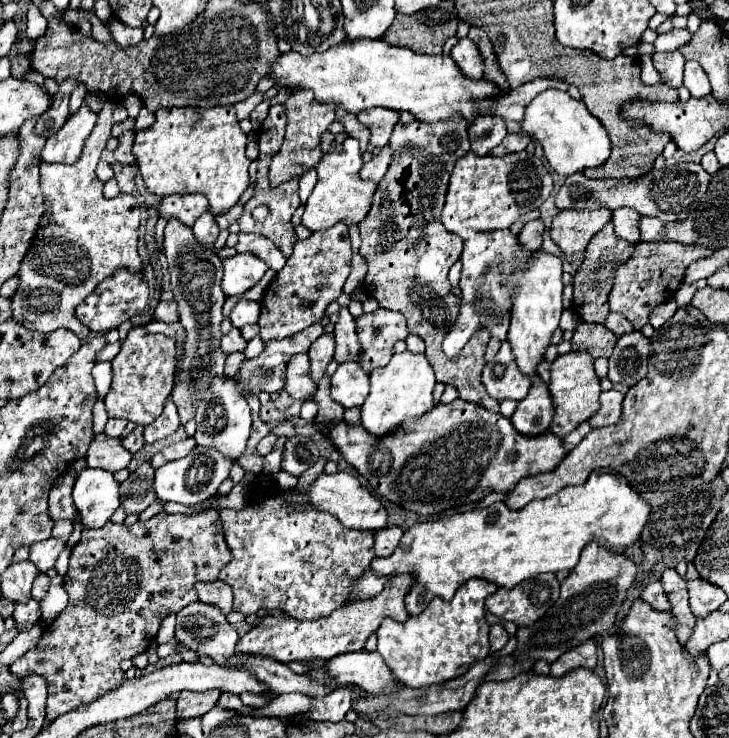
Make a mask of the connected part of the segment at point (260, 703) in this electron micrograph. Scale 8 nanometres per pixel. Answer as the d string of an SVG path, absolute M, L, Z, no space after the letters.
M242 693L242 695L240 695L240 699L242 699L242 703L244 703L244 705L250 705L250 707L264 707L264 705L268 705L268 703L270 703L270 699L268 699L268 697L254 695L254 693Z

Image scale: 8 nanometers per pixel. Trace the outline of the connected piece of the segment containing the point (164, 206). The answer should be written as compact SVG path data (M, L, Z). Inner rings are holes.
M200 193L196 195L170 195L164 197L158 211L166 219L178 217L186 225L194 225L194 221L208 209L208 199Z

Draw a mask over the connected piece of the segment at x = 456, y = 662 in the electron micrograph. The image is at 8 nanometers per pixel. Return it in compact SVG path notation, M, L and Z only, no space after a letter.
M470 579L456 591L452 601L434 597L420 615L408 617L404 623L398 623L394 619L382 621L380 629L376 631L378 653L384 657L394 677L406 687L442 683L460 677L470 669L470 665L489 655L490 625L486 621L484 599L496 589L498 587L490 581Z

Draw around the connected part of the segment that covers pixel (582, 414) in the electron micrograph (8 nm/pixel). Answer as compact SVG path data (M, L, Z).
M572 351L568 355L560 355L552 365L552 379L550 379L550 393L554 399L556 415L552 421L550 431L556 437L566 437L572 433L582 421L588 421L600 409L600 379L594 371L594 359L586 351Z

